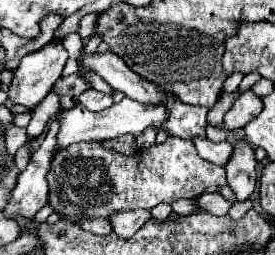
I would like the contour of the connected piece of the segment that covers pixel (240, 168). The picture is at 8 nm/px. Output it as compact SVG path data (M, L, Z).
M236 141L232 151L232 161L224 165L228 185L234 191L238 201L246 201L254 187L256 187L256 159L254 149L248 145L248 141Z

